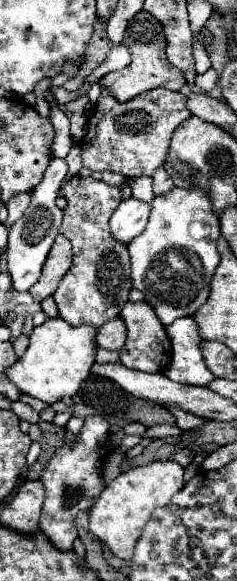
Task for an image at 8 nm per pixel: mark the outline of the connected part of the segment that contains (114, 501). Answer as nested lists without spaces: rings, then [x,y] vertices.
[[[155,461],[145,467],[135,467],[121,473],[99,495],[97,503],[89,511],[89,529],[99,537],[115,557],[131,559],[135,543],[157,507],[163,507],[183,487],[183,467],[175,461]]]

